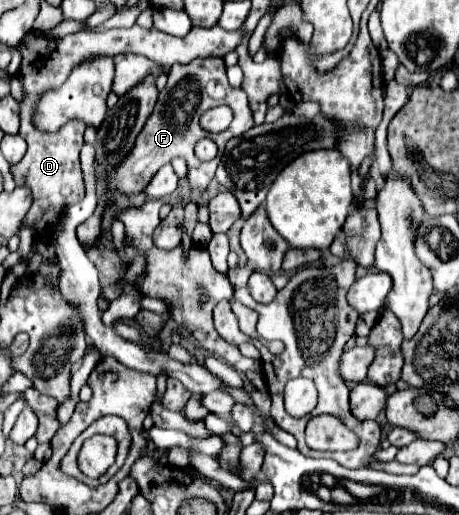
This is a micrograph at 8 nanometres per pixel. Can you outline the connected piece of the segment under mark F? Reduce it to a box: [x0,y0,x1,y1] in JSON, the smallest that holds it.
[105,57,253,197]

